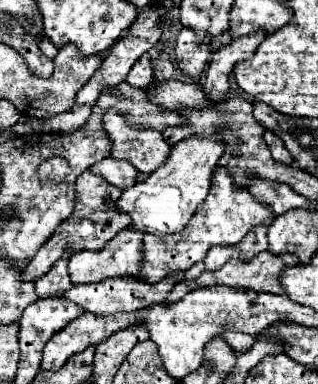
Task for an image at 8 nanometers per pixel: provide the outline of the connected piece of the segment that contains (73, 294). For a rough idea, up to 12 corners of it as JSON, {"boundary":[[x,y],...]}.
{"boundary":[[107,279],[57,297],[113,315],[161,303],[175,281]]}

